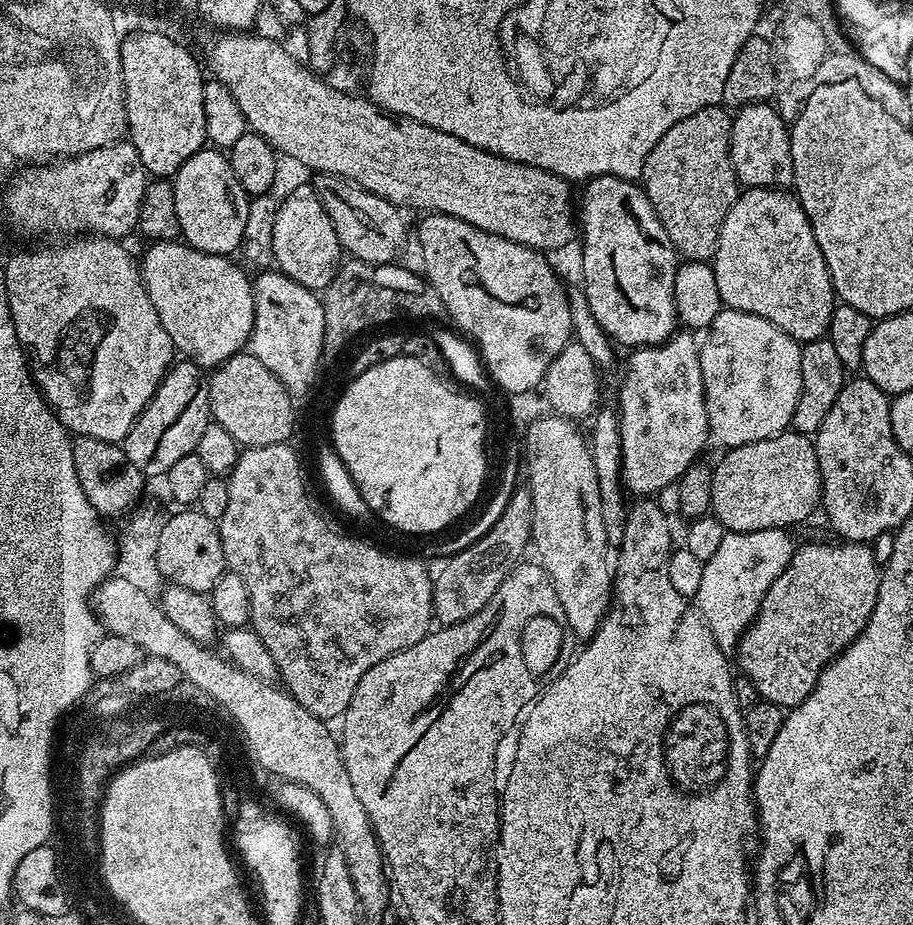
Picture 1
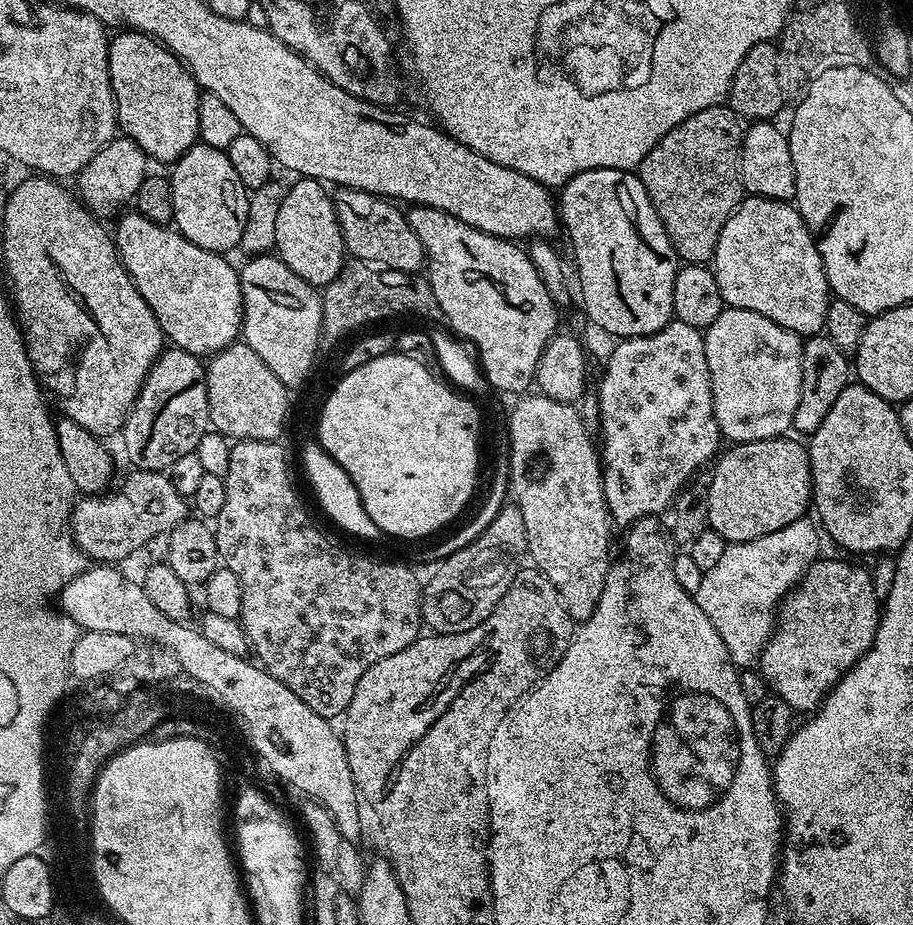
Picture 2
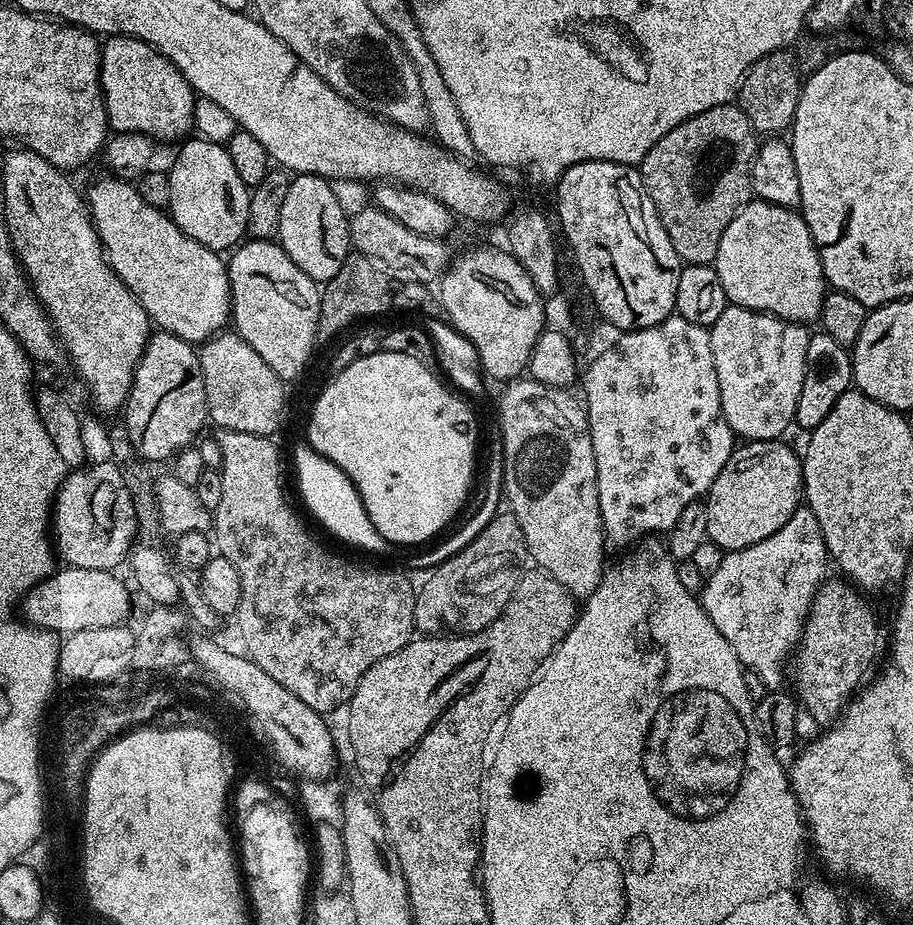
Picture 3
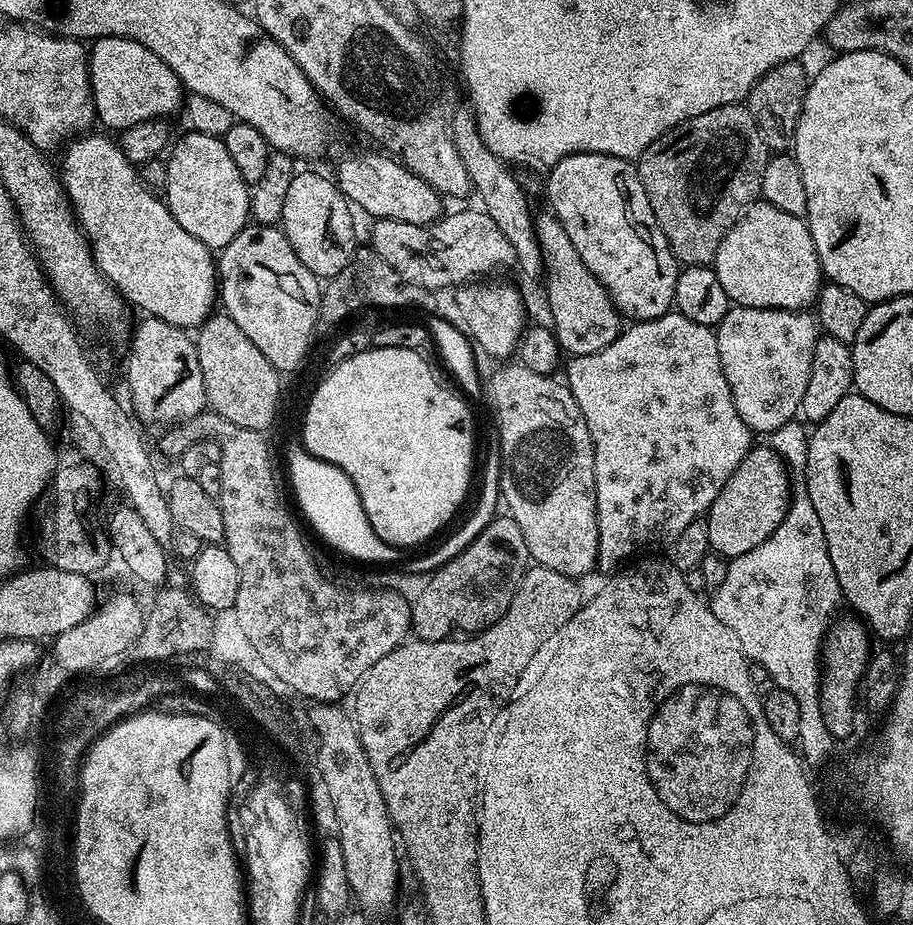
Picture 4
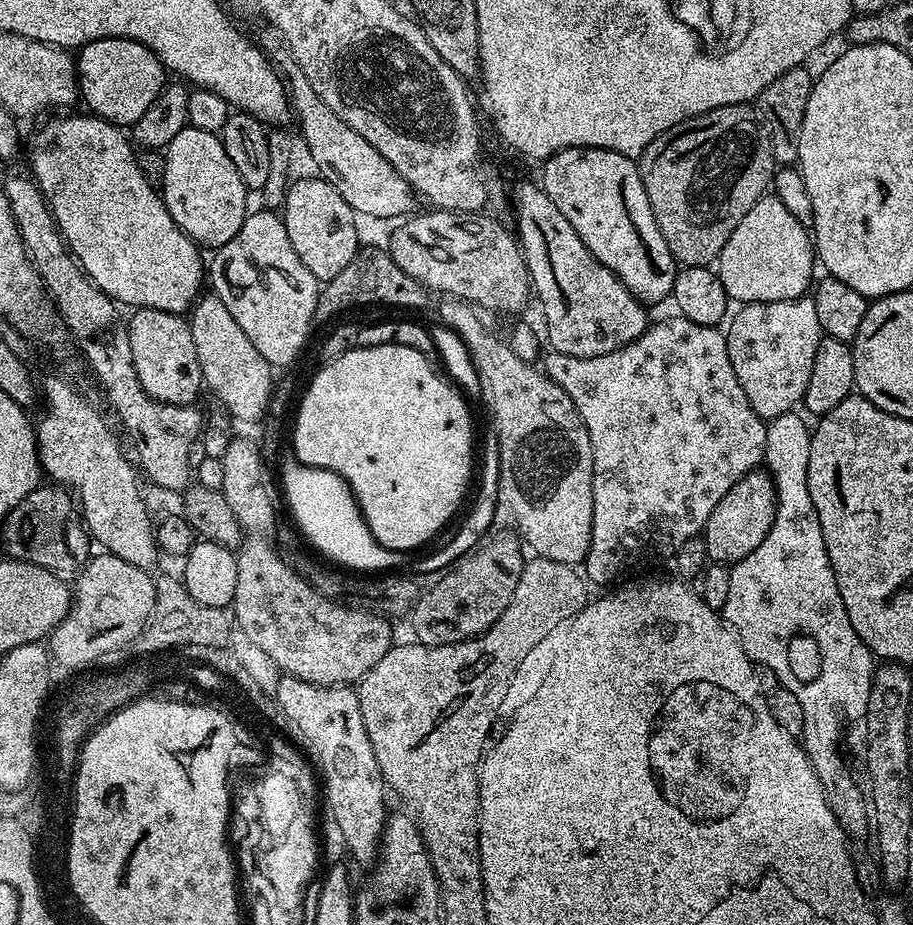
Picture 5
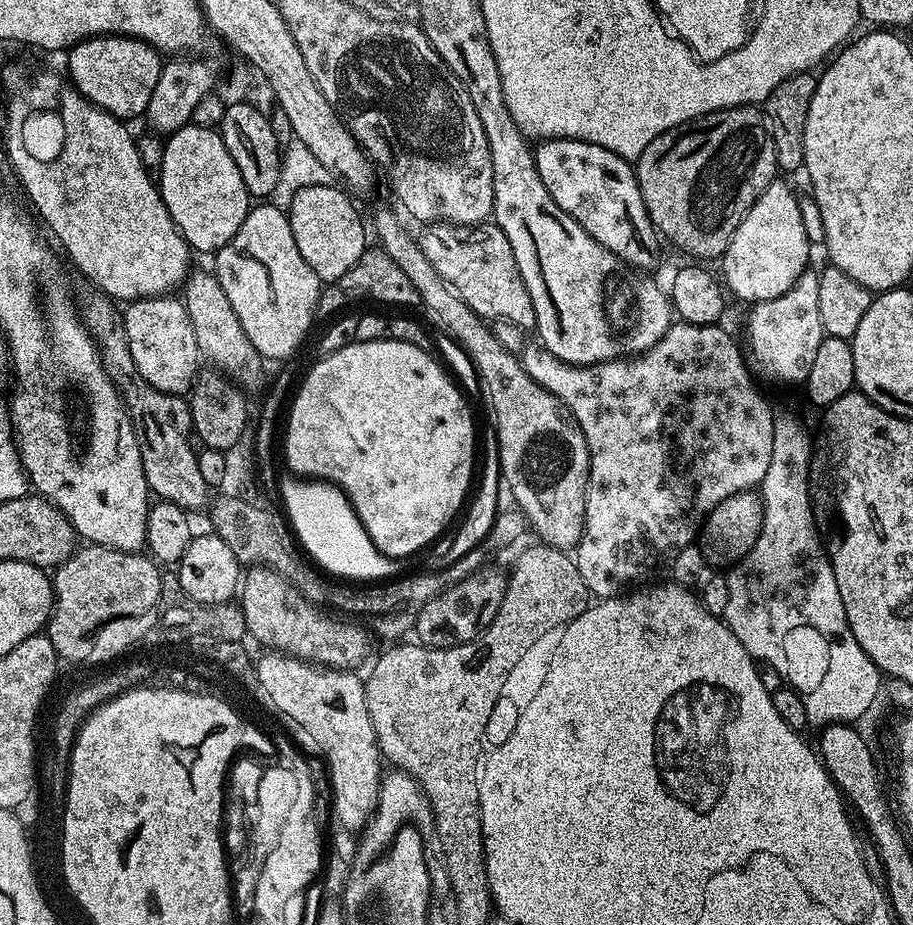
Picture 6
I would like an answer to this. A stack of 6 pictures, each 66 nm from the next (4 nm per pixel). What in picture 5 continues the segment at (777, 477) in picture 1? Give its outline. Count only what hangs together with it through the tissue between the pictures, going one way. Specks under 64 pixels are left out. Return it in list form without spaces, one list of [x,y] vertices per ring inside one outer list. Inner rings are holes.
[[[767,471],[747,472],[741,480],[734,482],[730,490],[714,506],[710,518],[704,523],[702,539],[708,551],[709,561],[717,564],[736,564],[746,554],[758,550],[758,542],[770,534],[770,526],[776,517],[776,488]]]

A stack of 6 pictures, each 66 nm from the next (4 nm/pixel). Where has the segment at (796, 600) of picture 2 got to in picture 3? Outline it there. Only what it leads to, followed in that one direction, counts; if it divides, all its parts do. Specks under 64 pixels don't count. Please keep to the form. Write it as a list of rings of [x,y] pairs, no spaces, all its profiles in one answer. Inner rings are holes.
[[[825,579],[816,592],[804,622],[804,633],[794,652],[794,692],[803,709],[814,714],[814,722],[818,726],[835,724],[854,693],[865,683],[864,675],[873,671],[876,639],[880,636],[876,612],[868,605],[869,597],[847,579],[832,579]]]

